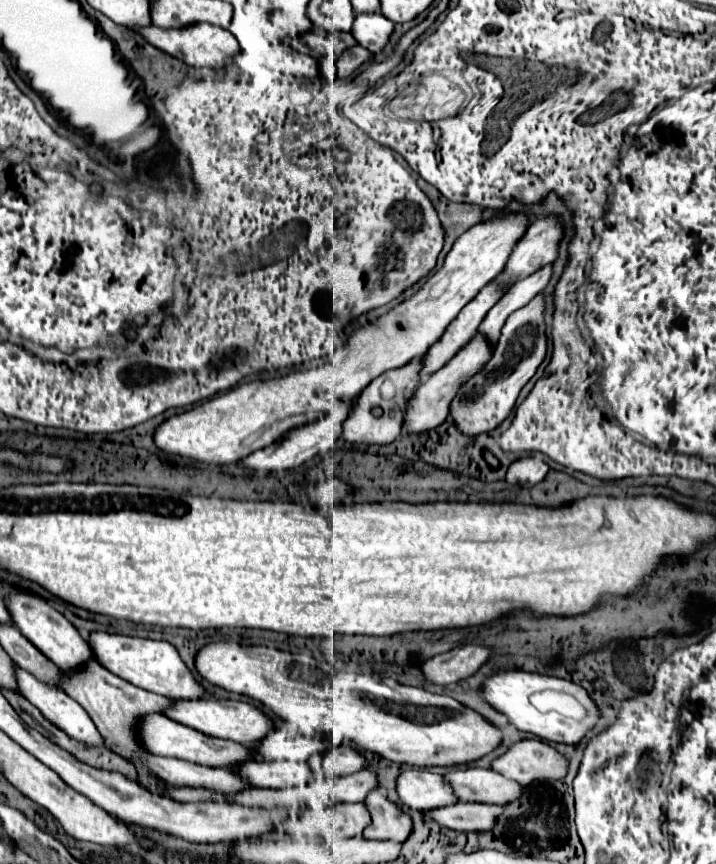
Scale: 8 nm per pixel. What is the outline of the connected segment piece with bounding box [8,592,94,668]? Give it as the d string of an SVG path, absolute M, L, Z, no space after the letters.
M14 592L8 600L8 610L16 628L58 668L80 668L84 660L94 660L94 652L90 644L80 636L80 632L60 614L56 612L46 600L36 598L26 592Z

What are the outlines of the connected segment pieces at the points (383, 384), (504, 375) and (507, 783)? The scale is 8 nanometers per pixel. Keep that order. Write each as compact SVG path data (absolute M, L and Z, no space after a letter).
M424 358L410 360L400 368L384 372L362 390L362 394L354 402L350 418L344 424L344 434L342 434L344 440L360 442L360 444L388 444L400 436L404 428L406 406L412 400L416 388L420 386L420 370L422 370L420 360Z
M544 292L536 294L530 304L516 310L504 324L500 340L496 344L492 360L486 368L468 380L456 398L450 404L450 416L458 424L464 434L476 436L488 430L494 430L514 408L514 402L522 390L522 386L536 374L538 366L542 364L546 350L548 350L548 336L546 336L546 320L544 320Z
M482 768L454 770L446 776L448 784L462 802L484 802L484 804L508 804L520 796L520 784L494 772Z

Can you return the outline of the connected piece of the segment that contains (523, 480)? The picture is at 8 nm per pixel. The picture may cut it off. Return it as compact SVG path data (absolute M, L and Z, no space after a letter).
M526 456L510 464L506 472L508 484L522 484L526 488L538 484L548 474L548 464L540 456Z

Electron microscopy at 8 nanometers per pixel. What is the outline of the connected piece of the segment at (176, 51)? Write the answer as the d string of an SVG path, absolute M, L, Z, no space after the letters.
M152 24L148 28L140 28L138 32L152 46L156 46L156 48L172 54L174 58L182 60L184 64L196 66L196 68L222 68L228 58L234 58L236 54L240 54L238 40L228 30L222 30L212 24L194 24L188 28L180 28L180 30L164 30L164 28L158 28Z

